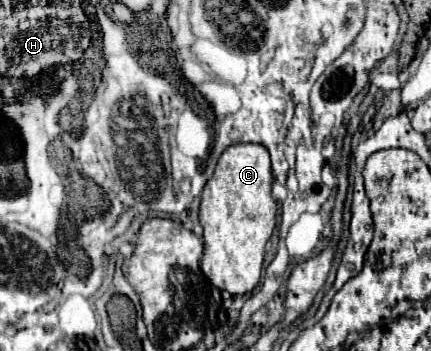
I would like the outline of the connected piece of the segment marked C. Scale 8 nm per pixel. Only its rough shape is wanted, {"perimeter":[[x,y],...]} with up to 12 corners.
{"perimeter":[[228,147],[200,203],[202,271],[250,293],[276,227],[270,153]]}

